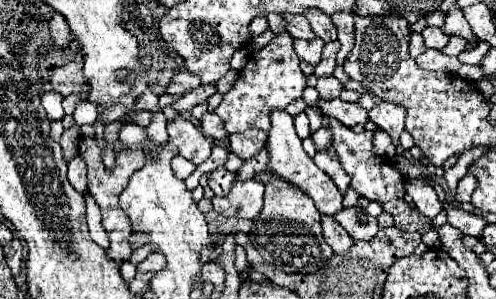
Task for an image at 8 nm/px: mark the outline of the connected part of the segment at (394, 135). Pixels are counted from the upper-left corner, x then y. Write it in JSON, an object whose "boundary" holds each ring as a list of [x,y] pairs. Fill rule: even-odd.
{"boundary":[[[378,102],[368,114],[370,114],[370,120],[392,138],[392,142],[396,144],[396,154],[403,155],[405,150],[398,144],[398,138],[404,130],[406,110],[394,102]]]}

